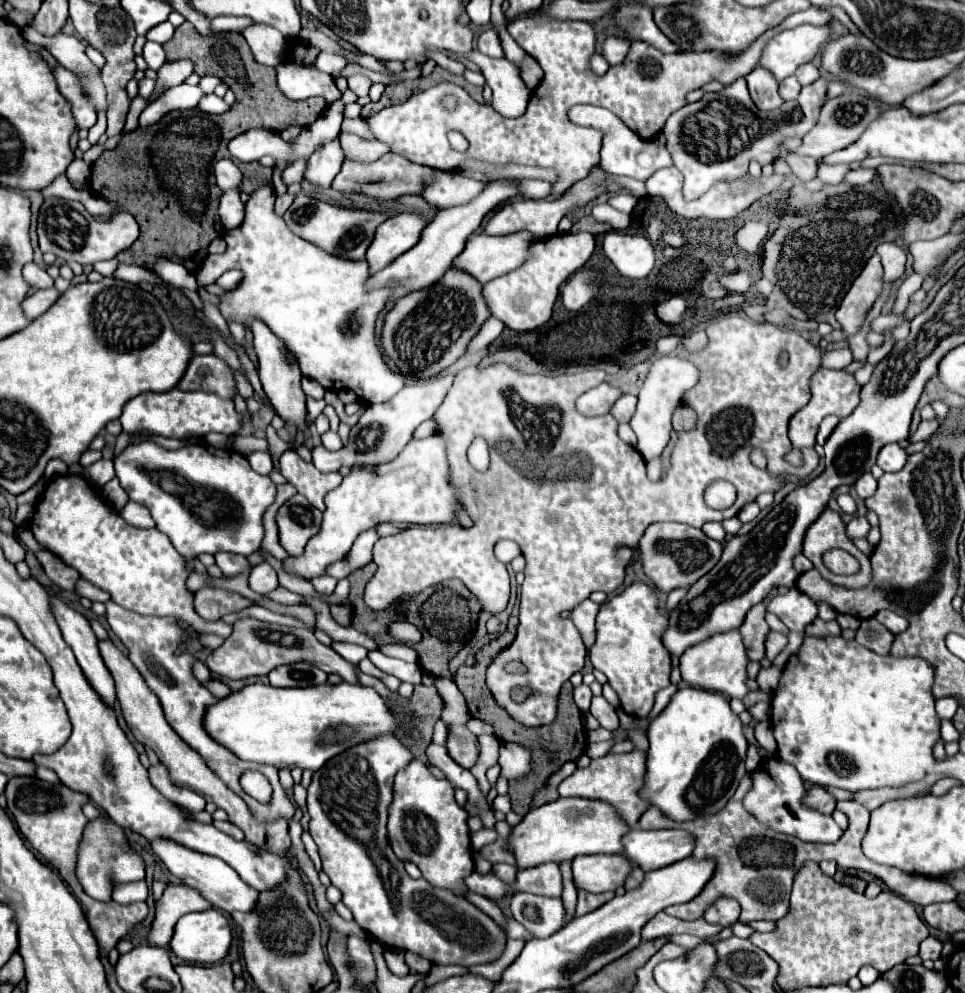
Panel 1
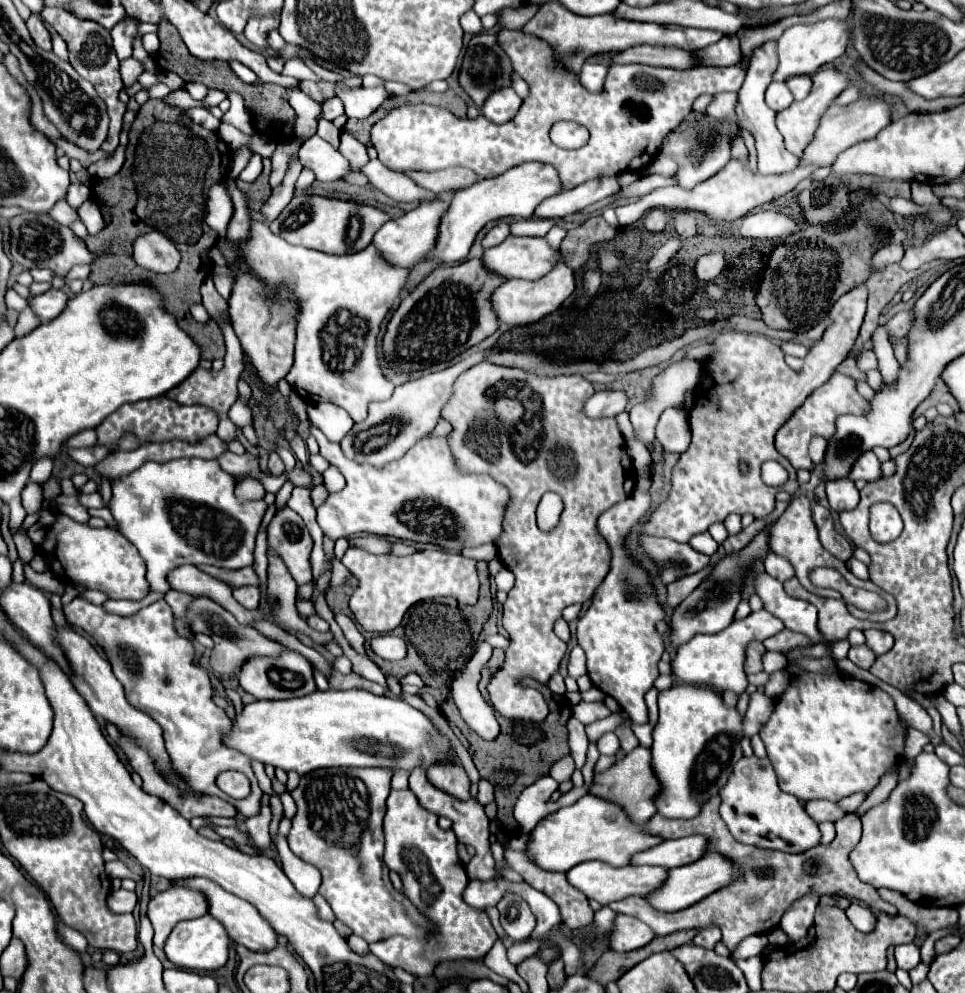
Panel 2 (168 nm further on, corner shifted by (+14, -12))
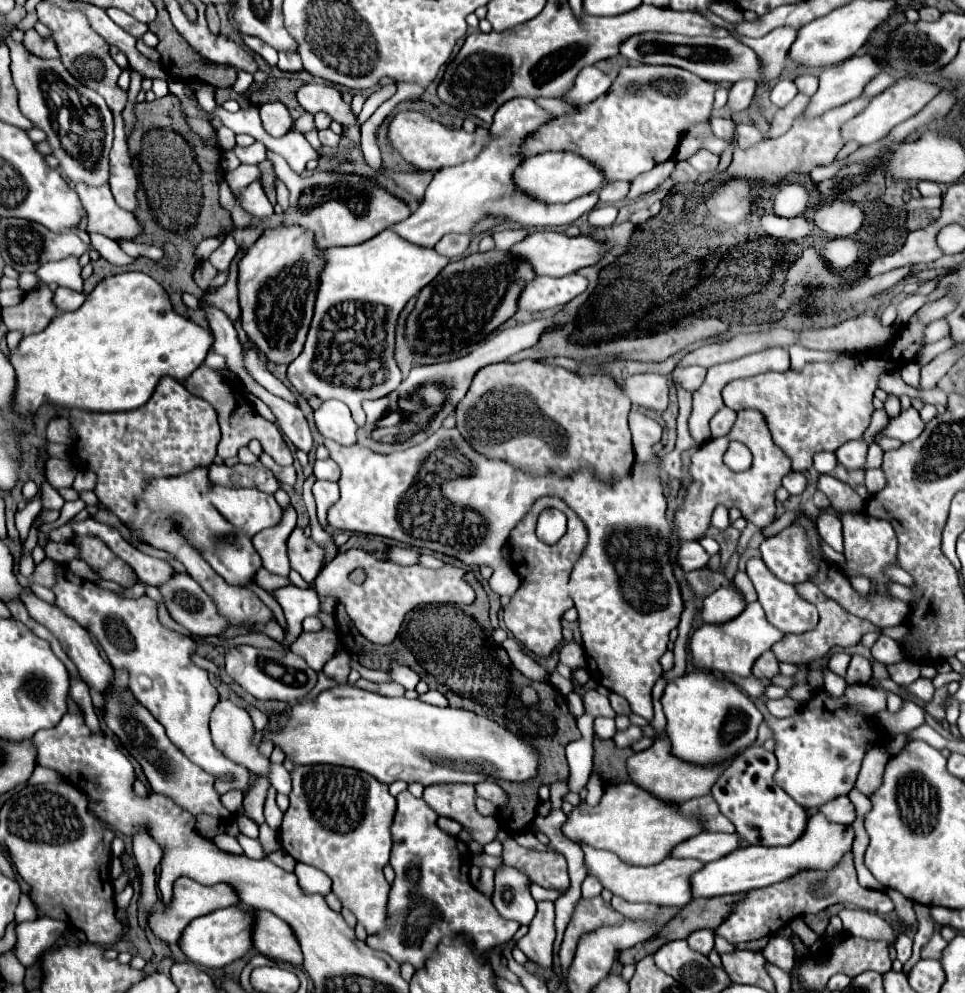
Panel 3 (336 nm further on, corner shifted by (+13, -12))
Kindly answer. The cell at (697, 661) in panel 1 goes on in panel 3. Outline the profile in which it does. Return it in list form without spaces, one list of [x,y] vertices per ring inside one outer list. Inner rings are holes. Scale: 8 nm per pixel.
[[[759,601],[747,603],[745,611],[737,615],[735,619],[729,619],[725,623],[705,623],[701,625],[693,635],[691,635],[691,655],[693,661],[705,669],[715,669],[715,671],[731,671],[741,677],[751,675],[753,663],[769,651],[775,643],[779,643],[785,637],[777,627],[773,627],[763,613],[763,607]]]

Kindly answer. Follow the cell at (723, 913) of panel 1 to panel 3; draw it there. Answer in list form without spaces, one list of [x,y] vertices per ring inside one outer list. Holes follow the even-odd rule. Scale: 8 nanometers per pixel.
[[[701,929],[701,931],[693,931],[687,937],[687,945],[693,951],[699,951],[703,955],[709,955],[709,951],[713,949],[713,931],[711,929]]]

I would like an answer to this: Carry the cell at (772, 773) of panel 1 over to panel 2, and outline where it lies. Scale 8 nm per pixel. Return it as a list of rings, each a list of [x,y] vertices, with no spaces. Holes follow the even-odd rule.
[[[742,757],[734,765],[734,771],[724,789],[720,791],[720,797],[720,815],[726,821],[730,833],[740,843],[776,849],[784,853],[804,853],[820,843],[820,829],[816,821],[808,817],[808,813],[796,797],[784,793],[778,787],[776,773],[766,757]]]

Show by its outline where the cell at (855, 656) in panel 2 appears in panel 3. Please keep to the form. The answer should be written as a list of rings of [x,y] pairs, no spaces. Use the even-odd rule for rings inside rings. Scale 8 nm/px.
[[[853,655],[849,669],[847,669],[847,685],[857,685],[857,683],[867,683],[871,679],[871,663],[861,657],[861,655]]]

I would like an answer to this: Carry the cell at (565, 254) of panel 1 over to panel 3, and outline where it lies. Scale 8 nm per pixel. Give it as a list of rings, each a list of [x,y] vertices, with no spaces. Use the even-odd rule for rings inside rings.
[[[573,273],[567,277],[537,277],[519,297],[519,309],[545,311],[567,305],[587,289],[587,277]]]

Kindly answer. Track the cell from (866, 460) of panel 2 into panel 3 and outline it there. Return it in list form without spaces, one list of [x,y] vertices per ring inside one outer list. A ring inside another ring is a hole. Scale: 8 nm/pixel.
[[[863,439],[857,441],[847,441],[845,445],[841,445],[835,455],[837,461],[847,467],[847,469],[861,469],[865,465],[865,457],[867,457],[867,443]]]

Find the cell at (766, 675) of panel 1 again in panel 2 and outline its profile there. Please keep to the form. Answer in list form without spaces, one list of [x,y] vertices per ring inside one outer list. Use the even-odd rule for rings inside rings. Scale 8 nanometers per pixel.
[[[774,671],[774,673],[770,673],[768,683],[764,685],[764,693],[766,693],[768,697],[776,699],[776,697],[784,691],[784,687],[786,687],[788,681],[790,681],[790,675],[788,675],[786,671]]]

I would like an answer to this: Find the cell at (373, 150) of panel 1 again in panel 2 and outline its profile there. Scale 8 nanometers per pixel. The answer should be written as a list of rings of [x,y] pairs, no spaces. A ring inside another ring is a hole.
[[[320,119],[320,123],[318,123],[318,135],[324,139],[324,141],[328,141],[332,147],[338,147],[338,143],[340,143],[340,129],[332,123],[332,121],[324,121],[324,119]]]

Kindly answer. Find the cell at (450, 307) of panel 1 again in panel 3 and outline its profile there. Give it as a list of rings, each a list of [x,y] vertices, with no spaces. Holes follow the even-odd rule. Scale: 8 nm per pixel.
[[[501,249],[471,253],[451,261],[433,283],[421,289],[417,305],[407,319],[405,337],[415,351],[427,355],[457,353],[459,347],[475,345],[517,311],[517,295],[535,277],[529,261]]]

